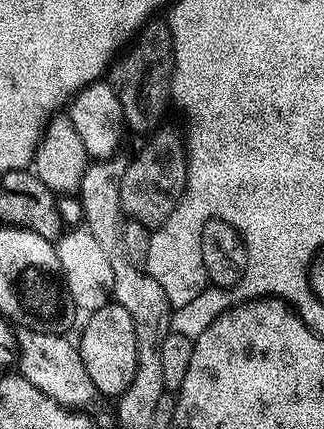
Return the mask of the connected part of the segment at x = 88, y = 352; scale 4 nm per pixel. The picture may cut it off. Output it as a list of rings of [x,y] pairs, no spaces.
[[[110,301],[86,316],[87,324],[77,338],[77,350],[89,373],[89,381],[100,396],[118,397],[129,389],[136,369],[137,339],[133,333],[133,317],[117,302]]]

